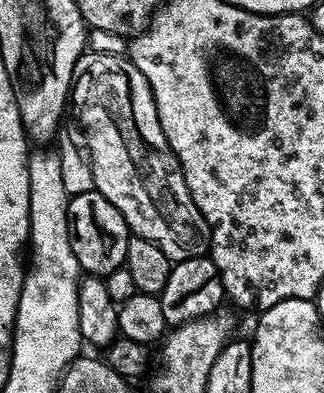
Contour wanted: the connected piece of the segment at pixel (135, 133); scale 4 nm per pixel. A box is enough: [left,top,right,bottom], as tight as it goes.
[70,51,212,263]

